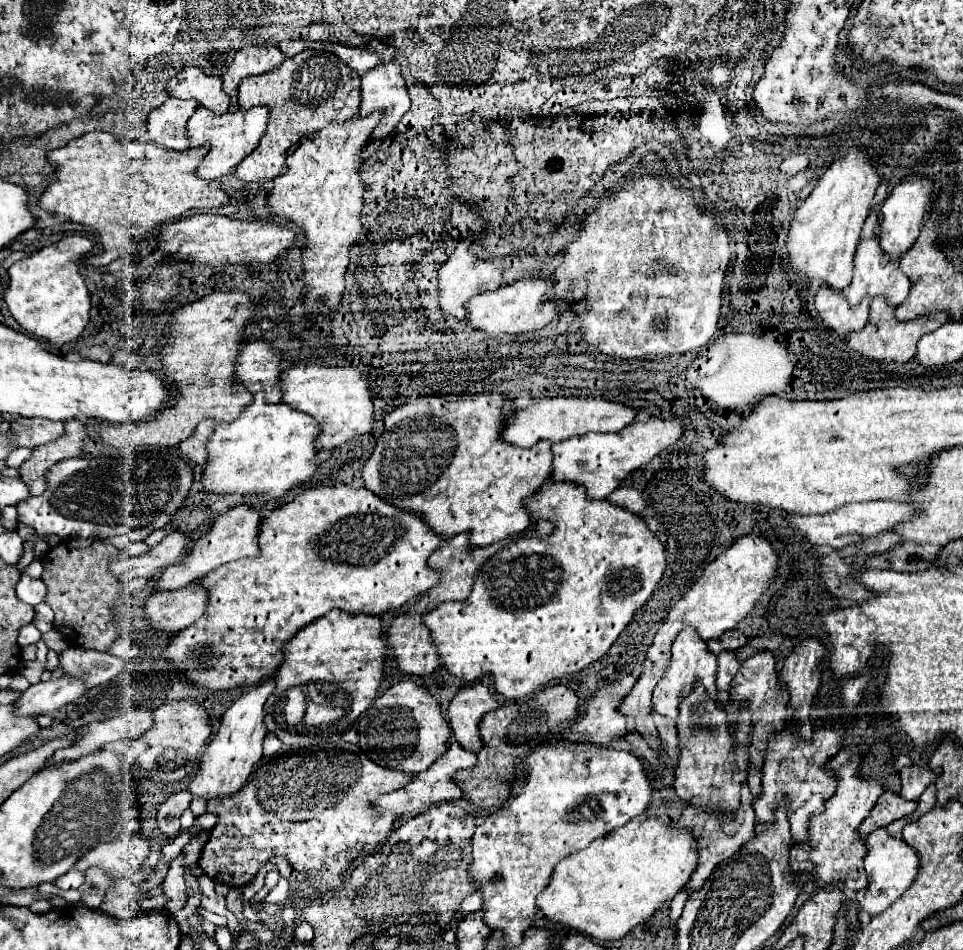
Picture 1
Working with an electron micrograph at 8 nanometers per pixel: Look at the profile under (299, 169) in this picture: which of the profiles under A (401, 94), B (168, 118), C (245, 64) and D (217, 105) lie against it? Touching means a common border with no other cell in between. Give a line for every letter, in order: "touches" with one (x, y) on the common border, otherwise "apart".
A: touches (377, 123)
B: apart
C: apart
D: apart

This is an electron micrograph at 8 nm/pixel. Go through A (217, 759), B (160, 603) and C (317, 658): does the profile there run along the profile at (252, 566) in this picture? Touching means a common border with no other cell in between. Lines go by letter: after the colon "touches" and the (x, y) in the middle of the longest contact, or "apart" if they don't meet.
A: touches (258, 683)
B: touches (205, 608)
C: touches (313, 621)

